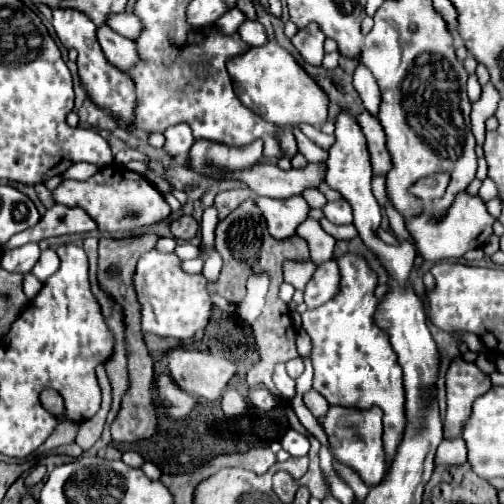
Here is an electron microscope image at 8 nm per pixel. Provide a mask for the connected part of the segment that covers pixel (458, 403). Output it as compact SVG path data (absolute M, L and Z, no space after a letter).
M462 358L452 360L446 372L446 396L448 410L444 420L444 436L448 440L458 438L472 414L472 404L478 396L492 388L490 376L478 370L476 364L464 362Z

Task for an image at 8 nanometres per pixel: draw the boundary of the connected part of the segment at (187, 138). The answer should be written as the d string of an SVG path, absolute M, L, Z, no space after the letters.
M178 124L178 126L172 126L170 130L166 130L166 142L162 146L162 150L172 156L172 158L182 158L188 154L190 146L194 144L194 136L192 136L192 130L186 126L186 124Z

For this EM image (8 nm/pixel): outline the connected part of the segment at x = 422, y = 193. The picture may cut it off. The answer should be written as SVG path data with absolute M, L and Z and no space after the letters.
M432 174L418 180L412 186L412 194L424 202L432 202L434 198L442 198L446 194L448 182L450 182L450 174Z

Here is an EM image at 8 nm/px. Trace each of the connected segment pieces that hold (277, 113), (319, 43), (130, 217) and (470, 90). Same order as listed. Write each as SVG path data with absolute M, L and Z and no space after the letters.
M276 40L266 46L250 48L246 54L232 58L228 72L234 82L234 92L262 118L278 126L322 126L328 120L328 94L316 84L316 80L296 62L296 58Z
M310 22L306 28L298 30L298 34L292 38L292 44L298 48L302 58L314 66L322 64L324 58L324 32L316 22Z
M120 164L104 166L98 174L94 174L90 180L84 182L64 180L54 190L54 198L58 204L84 208L98 224L98 230L104 232L118 232L118 230L138 232L138 228L152 226L170 216L170 206L164 202L162 194L144 176L130 172Z
M471 74L466 83L467 95L471 102L476 102L481 96L481 86L478 82L476 74Z

